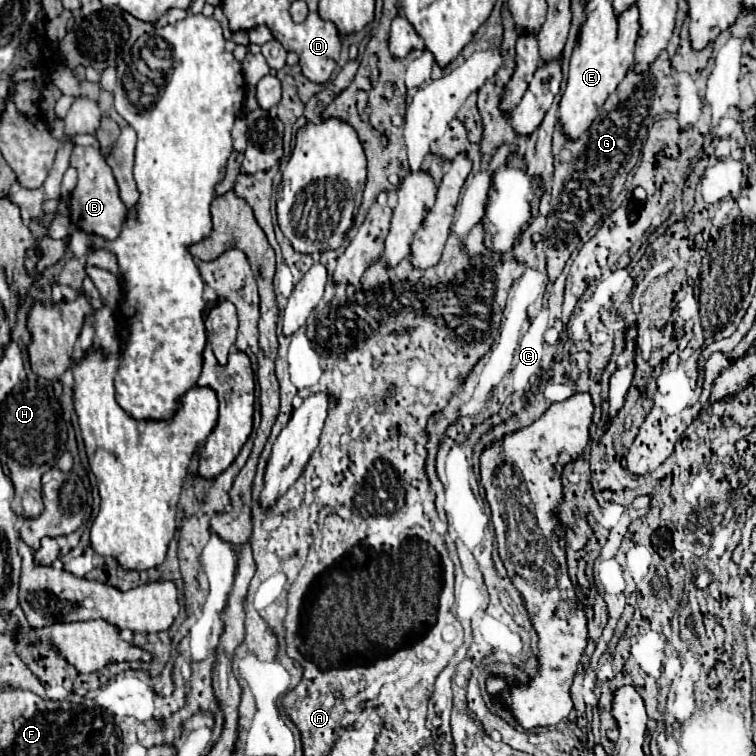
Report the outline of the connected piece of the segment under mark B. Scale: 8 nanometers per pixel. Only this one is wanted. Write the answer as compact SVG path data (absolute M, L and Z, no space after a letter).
M76 146L70 164L78 170L78 184L70 198L70 220L86 234L98 234L106 240L114 240L120 234L122 222L126 218L126 206L118 196L112 168L106 164L100 150L92 146Z

